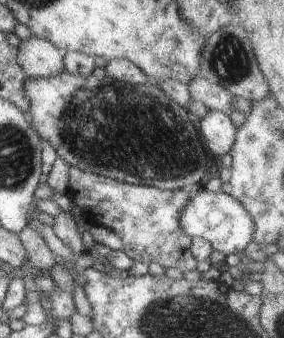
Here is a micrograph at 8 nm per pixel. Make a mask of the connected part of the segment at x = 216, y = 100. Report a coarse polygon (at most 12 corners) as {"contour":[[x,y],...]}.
{"contour":[[208,79],[186,83],[193,100],[231,114],[234,95]]}

